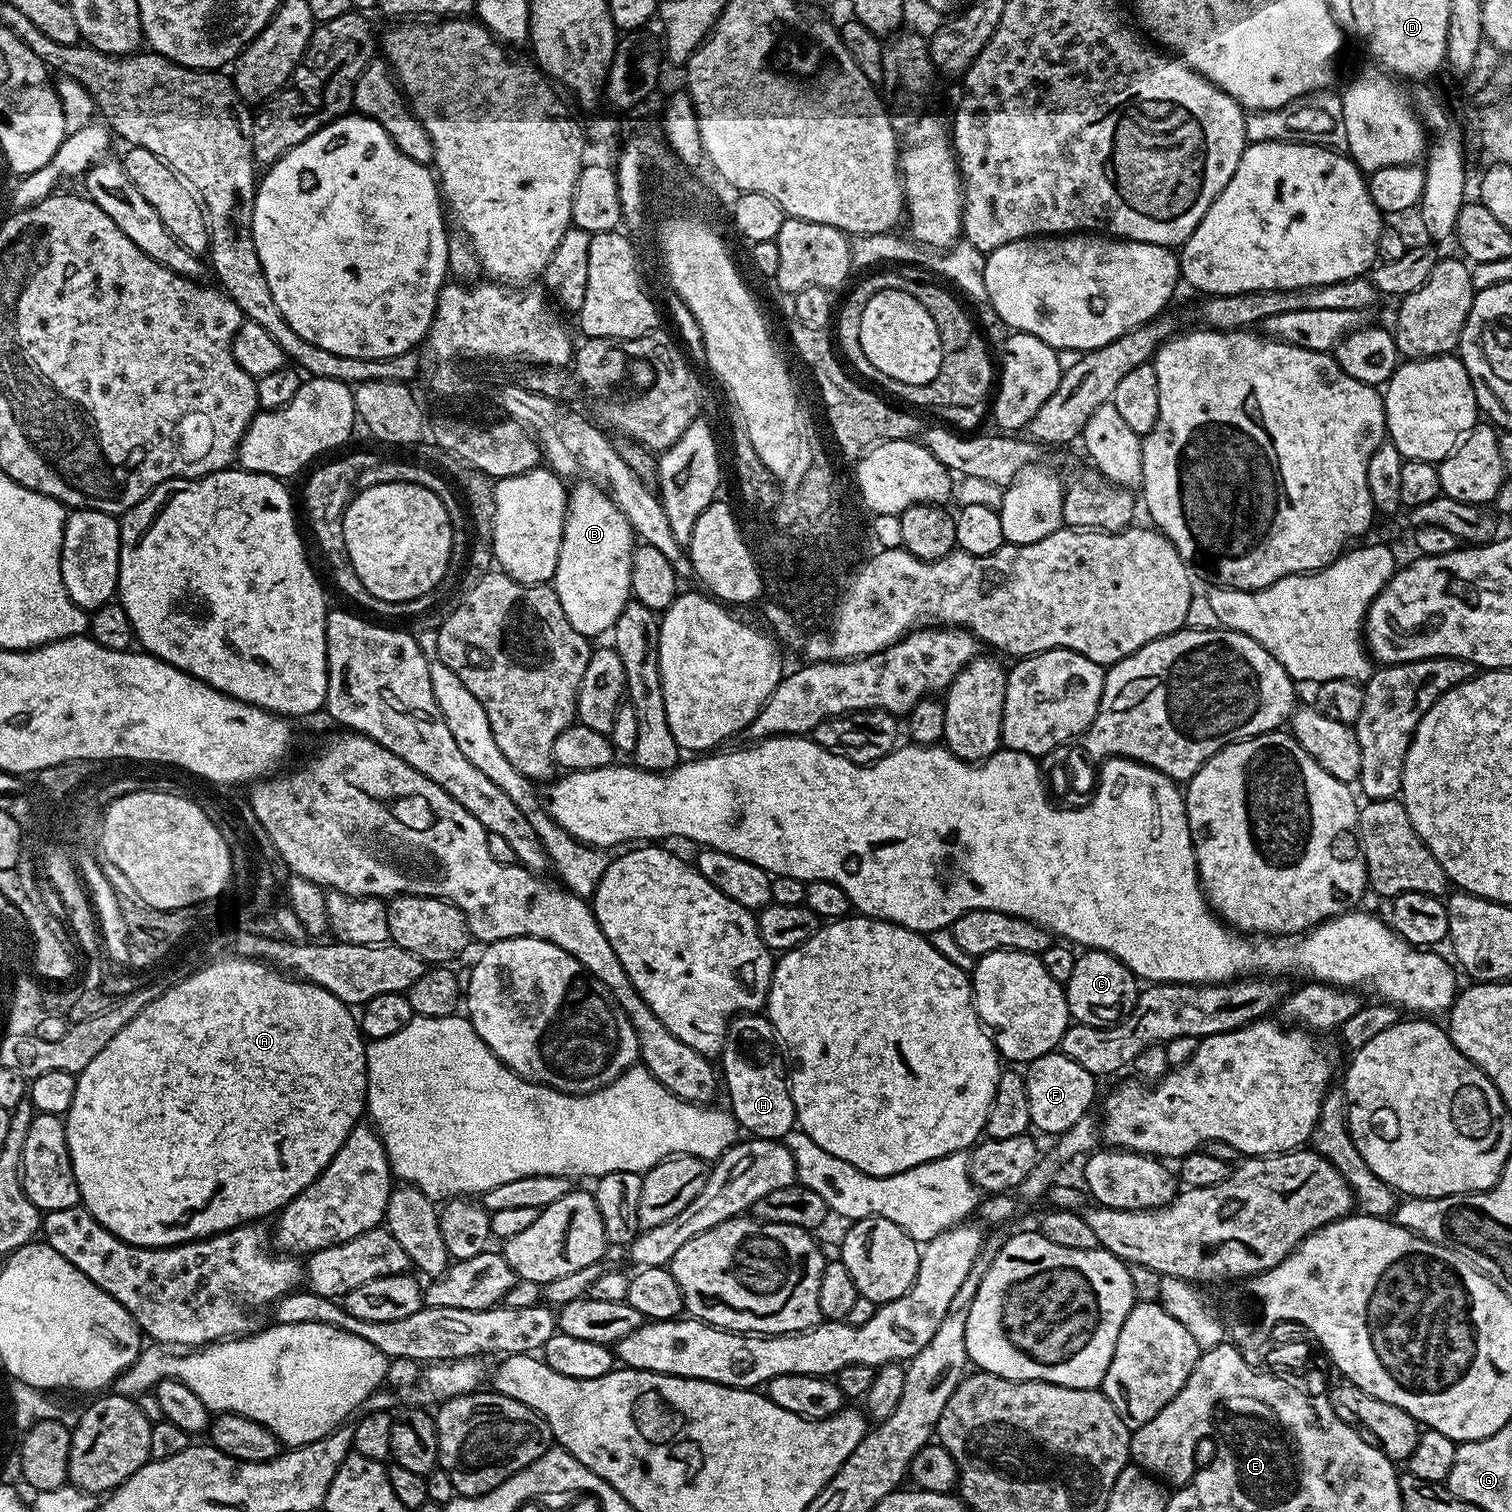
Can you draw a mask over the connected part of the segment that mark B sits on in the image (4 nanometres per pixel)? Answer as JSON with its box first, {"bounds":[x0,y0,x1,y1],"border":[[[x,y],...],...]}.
{"bounds":[554,482,634,638],"border":[[[580,482],[575,489],[571,489],[568,497],[568,515],[564,518],[564,537],[562,538],[562,546],[558,554],[558,566],[556,567],[556,575],[554,577],[554,587],[558,594],[558,602],[562,602],[562,610],[566,610],[566,618],[570,618],[570,626],[574,626],[574,630],[578,630],[583,636],[595,638],[599,632],[607,633],[613,627],[618,618],[618,614],[622,614],[622,610],[627,606],[632,596],[632,583],[630,582],[630,574],[632,573],[632,553],[634,551],[634,533],[630,522],[626,518],[626,514],[622,514],[619,506],[608,497],[605,489],[597,486],[592,482]]]}

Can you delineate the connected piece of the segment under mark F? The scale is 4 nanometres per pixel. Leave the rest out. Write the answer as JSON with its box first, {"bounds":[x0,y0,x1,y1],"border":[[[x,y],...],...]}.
{"bounds":[1026,1050,1096,1134],"border":[[[1053,1050],[1047,1056],[1039,1056],[1027,1065],[1026,1079],[1030,1098],[1031,1127],[1041,1128],[1044,1134],[1059,1134],[1089,1115],[1088,1107],[1096,1096],[1096,1084],[1092,1073],[1078,1062]]]}

